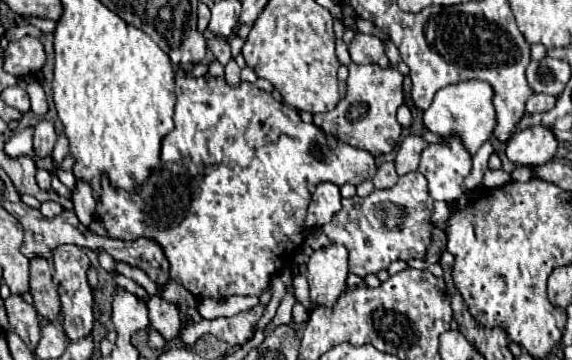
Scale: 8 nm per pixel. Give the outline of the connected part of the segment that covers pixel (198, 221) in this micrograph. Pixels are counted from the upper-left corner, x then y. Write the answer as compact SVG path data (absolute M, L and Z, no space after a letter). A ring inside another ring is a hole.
M188 71L176 75L174 125L162 139L160 169L152 171L136 193L112 187L108 175L102 173L102 193L96 201L94 219L100 221L112 239L136 241L146 237L156 241L170 261L170 279L198 299L224 299L230 295L258 297L274 273L292 263L296 249L304 243L306 207L316 185L320 181L358 185L372 179L376 171L374 157L368 151L354 149L332 135L326 135L322 143L320 127L304 123L298 111L274 101L270 93L260 91L248 81L232 87L224 77L194 77Z

